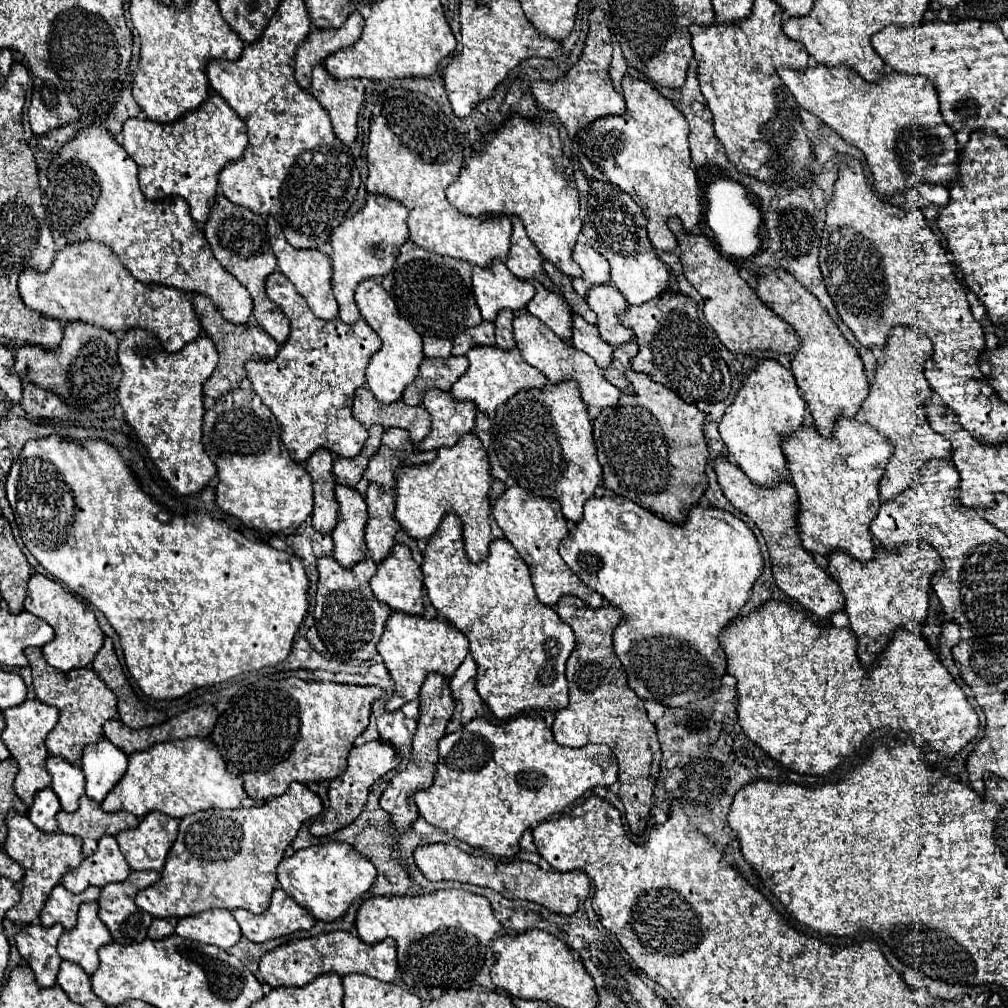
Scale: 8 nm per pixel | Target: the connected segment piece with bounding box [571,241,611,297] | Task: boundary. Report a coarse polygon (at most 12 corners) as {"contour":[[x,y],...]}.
{"contour":[[577,241],[573,259],[581,277],[573,289],[587,297],[591,285],[609,283],[609,263],[591,245]]}

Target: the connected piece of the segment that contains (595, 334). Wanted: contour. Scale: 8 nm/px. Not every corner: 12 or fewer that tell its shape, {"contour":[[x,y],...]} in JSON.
{"contour":[[573,313],[571,341],[605,369],[611,365],[613,347],[595,325]]}

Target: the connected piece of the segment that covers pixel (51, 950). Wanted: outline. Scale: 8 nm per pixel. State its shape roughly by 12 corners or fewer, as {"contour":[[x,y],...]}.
{"contour":[[25,925],[15,945],[41,987],[57,983],[61,925]]}

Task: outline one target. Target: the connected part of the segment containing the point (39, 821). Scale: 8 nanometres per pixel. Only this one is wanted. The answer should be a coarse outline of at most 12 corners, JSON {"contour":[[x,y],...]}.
{"contour":[[51,787],[37,791],[29,819],[45,833],[57,831],[59,799]]}

